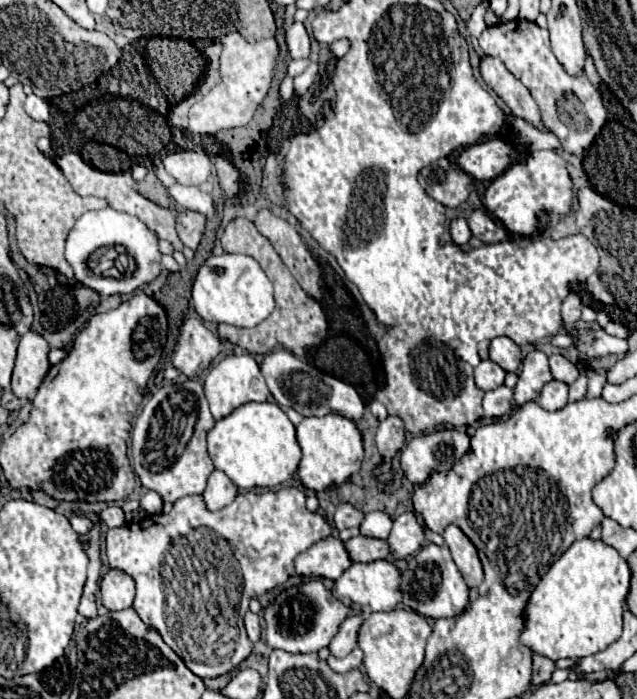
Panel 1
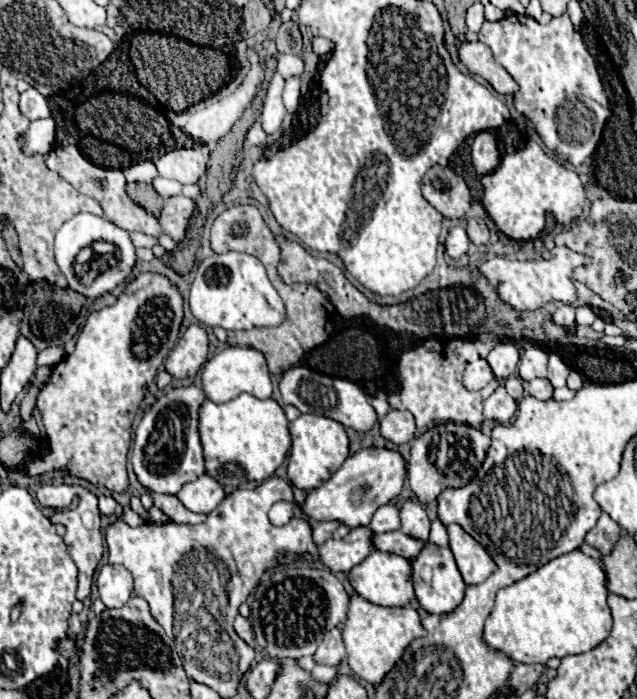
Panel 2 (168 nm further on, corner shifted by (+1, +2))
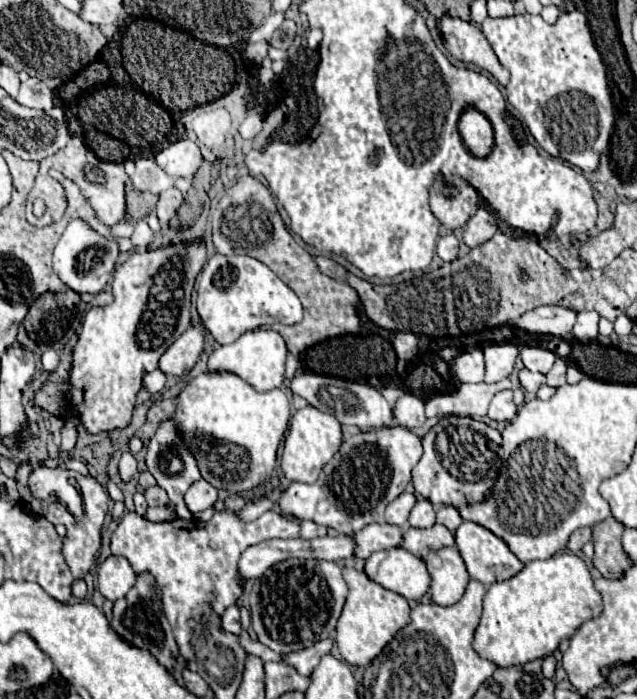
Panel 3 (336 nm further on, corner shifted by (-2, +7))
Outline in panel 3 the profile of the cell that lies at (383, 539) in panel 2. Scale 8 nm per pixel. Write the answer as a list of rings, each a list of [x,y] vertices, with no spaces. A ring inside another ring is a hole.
[[[433,524],[431,528],[409,528],[403,538],[403,548],[419,558],[427,558],[431,550],[441,550],[445,546],[455,546],[455,534],[443,524]]]

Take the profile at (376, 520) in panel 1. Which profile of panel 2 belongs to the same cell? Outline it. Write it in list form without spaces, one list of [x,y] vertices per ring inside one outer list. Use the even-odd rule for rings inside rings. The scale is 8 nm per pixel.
[[[382,505],[382,507],[378,507],[378,511],[374,513],[368,529],[372,529],[374,533],[386,533],[386,531],[400,529],[398,509],[394,505]]]

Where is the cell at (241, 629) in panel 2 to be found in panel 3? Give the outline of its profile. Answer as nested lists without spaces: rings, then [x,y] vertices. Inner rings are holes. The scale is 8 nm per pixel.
[[[237,606],[225,608],[225,612],[223,612],[223,616],[221,616],[221,628],[223,628],[225,632],[233,632],[233,634],[239,634],[239,632],[241,632],[239,608],[237,608]]]

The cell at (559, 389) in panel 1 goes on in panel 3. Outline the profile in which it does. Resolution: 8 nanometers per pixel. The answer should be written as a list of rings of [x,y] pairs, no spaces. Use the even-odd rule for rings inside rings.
[[[523,368],[523,370],[519,370],[519,382],[527,392],[535,394],[539,390],[539,386],[545,384],[545,376],[539,372],[531,372],[531,370]]]

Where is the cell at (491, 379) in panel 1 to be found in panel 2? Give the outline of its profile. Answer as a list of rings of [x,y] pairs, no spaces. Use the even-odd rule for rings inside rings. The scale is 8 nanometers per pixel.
[[[478,359],[466,367],[464,387],[468,391],[478,391],[478,389],[484,389],[492,379],[494,379],[494,373],[486,363],[486,359]]]

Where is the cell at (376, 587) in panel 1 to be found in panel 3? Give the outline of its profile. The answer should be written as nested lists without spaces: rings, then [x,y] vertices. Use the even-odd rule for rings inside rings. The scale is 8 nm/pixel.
[[[405,548],[371,554],[365,562],[365,572],[377,584],[401,594],[407,600],[421,600],[431,584],[425,562]]]

